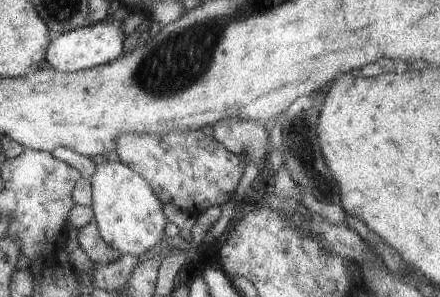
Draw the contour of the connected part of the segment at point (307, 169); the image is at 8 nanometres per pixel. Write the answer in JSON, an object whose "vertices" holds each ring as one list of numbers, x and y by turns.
{"vertices":[[312,104,312,107,300,111,295,117,285,120,281,126,281,147,284,153,284,167,290,171,290,177,302,185,310,195,314,191,314,197,320,203,338,204,338,187,334,187,334,180,330,171,324,165,324,159,320,155,320,147,316,139,315,125,320,104]]}

